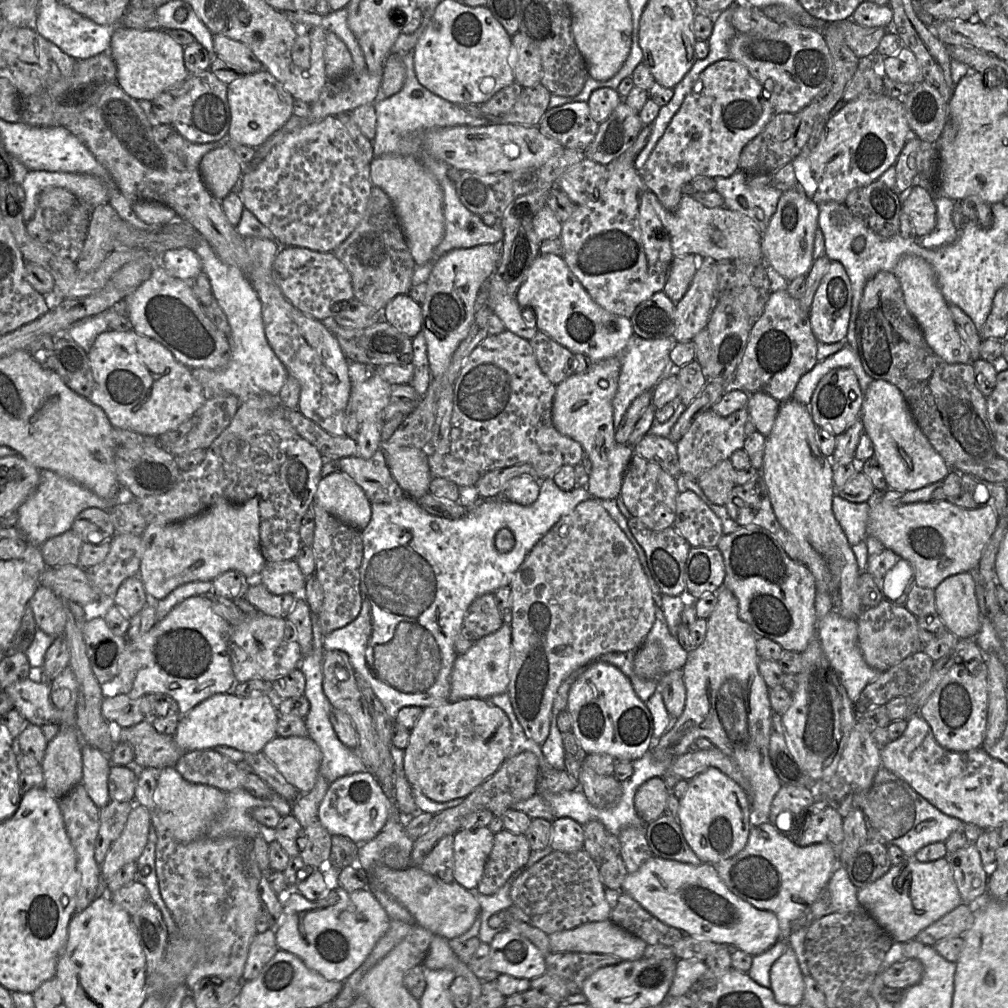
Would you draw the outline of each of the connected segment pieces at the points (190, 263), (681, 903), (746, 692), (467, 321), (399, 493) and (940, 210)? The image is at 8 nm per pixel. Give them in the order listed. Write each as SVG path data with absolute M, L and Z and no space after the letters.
M193 248L169 249L160 256L161 264L173 277L190 282L202 272L202 262Z
M652 856L636 872L628 873L621 892L629 894L661 922L684 931L698 940L726 944L751 956L762 954L780 940L781 931L777 916L771 911L757 909L731 892L719 877L715 866L709 863L694 866Z
M722 586L718 591L717 604L707 619L706 637L699 646L688 652L682 669L687 699L684 712L674 725L659 739L653 742L652 754L658 761L674 760L689 751L693 741L707 738L714 747L720 749L739 767L751 785L751 809L769 818L772 801L783 785L773 769L769 756L769 742L774 710L771 703L771 688L759 671L760 656L756 642L758 635L752 627L738 616L738 600L734 594Z
M502 241L458 248L443 255L432 268L426 281L426 295L421 303L421 331L425 337L430 371L434 378L444 374L454 351L468 335L475 319L474 302L478 291L495 270L501 255Z
M382 449L377 450L369 459L360 457L344 457L337 461L338 470L349 475L365 492L371 503L391 503L407 496L392 476Z
M934 196L936 225L932 232L918 237L918 244L920 246L927 249L935 249L951 244L957 239L959 229L953 223L955 202L958 201L953 201L945 196Z

